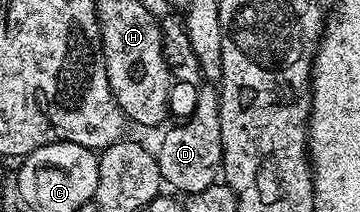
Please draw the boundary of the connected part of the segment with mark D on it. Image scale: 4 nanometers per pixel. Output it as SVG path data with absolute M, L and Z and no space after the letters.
M211 82L198 87L196 106L189 120L169 129L163 136L156 158L162 181L188 196L216 183L222 160L220 91Z

